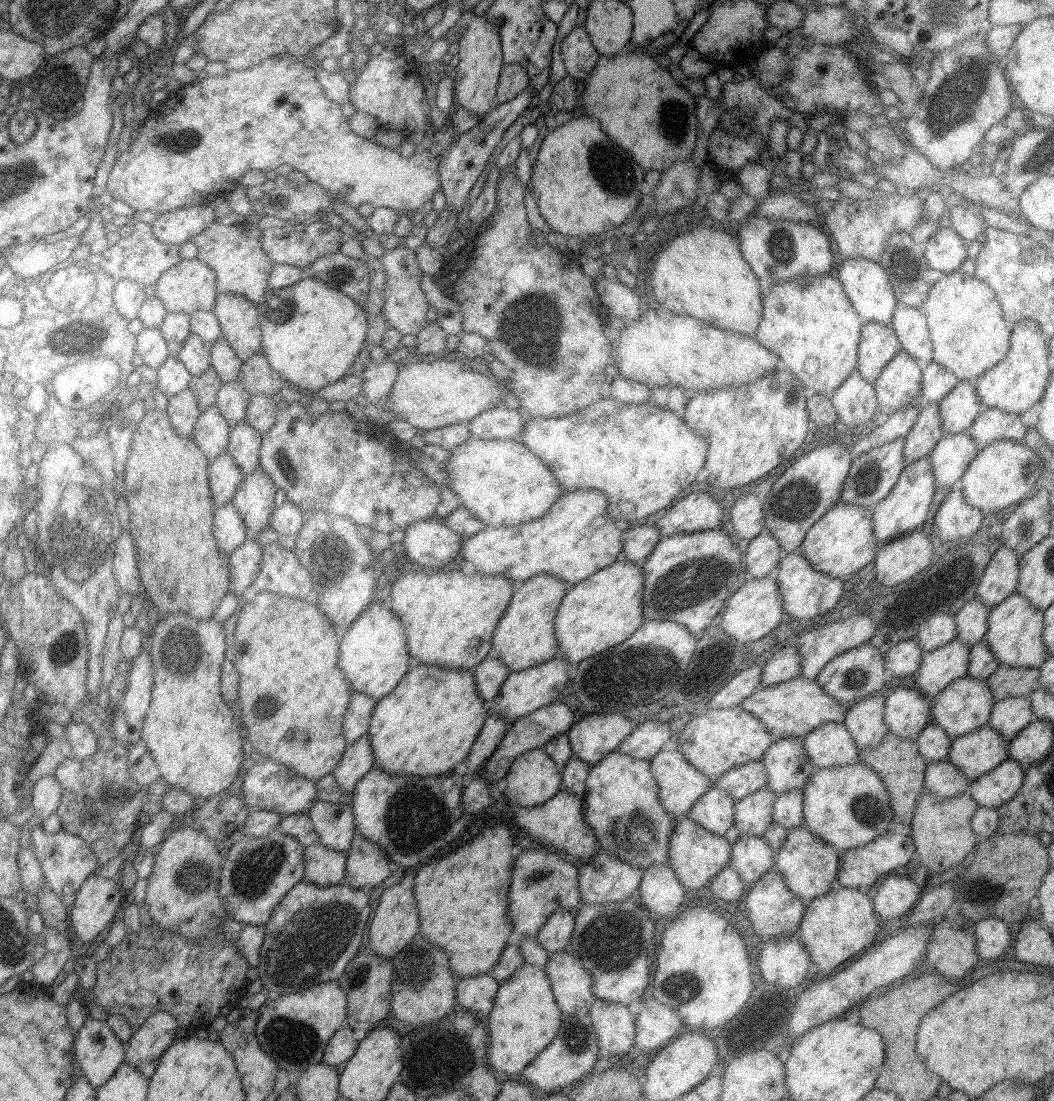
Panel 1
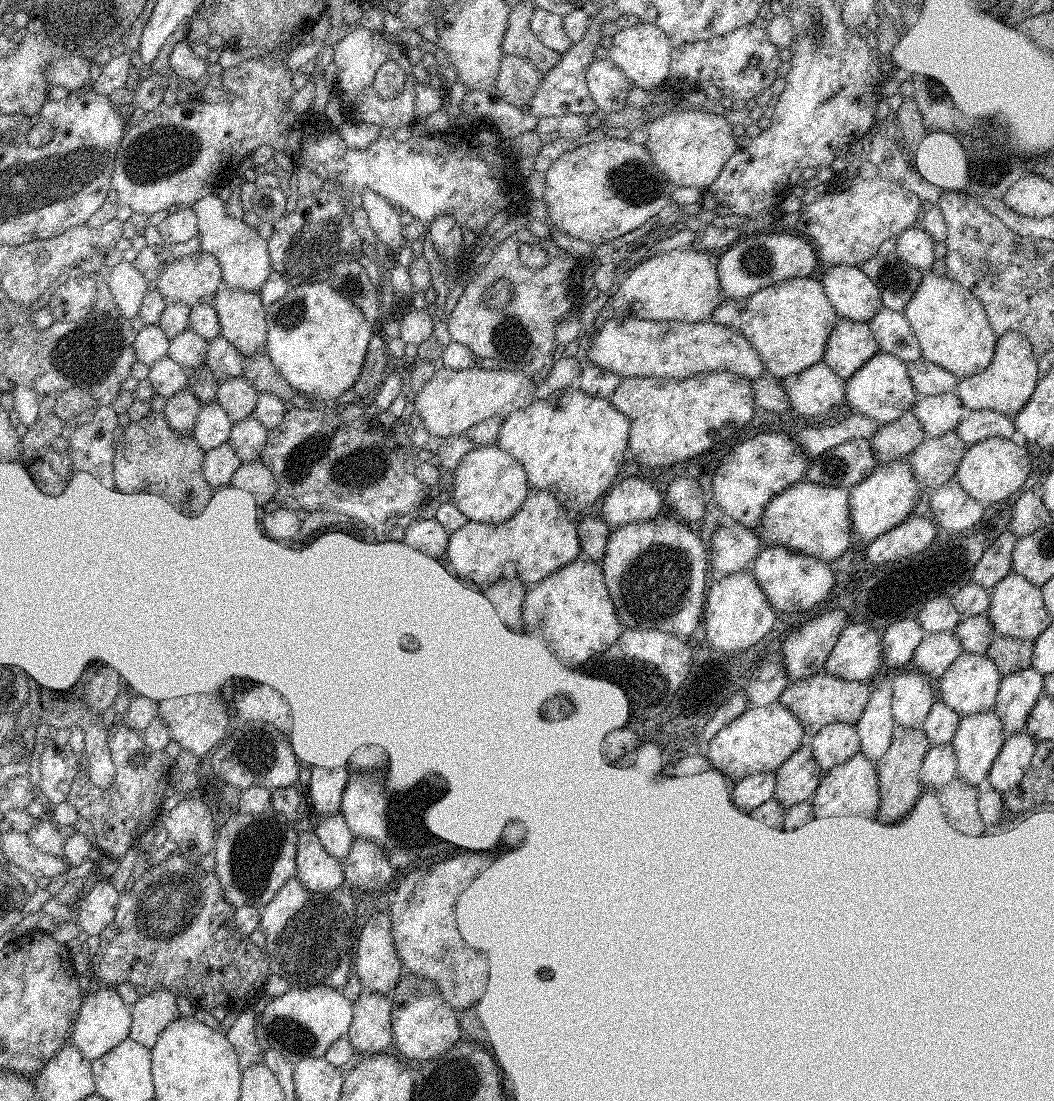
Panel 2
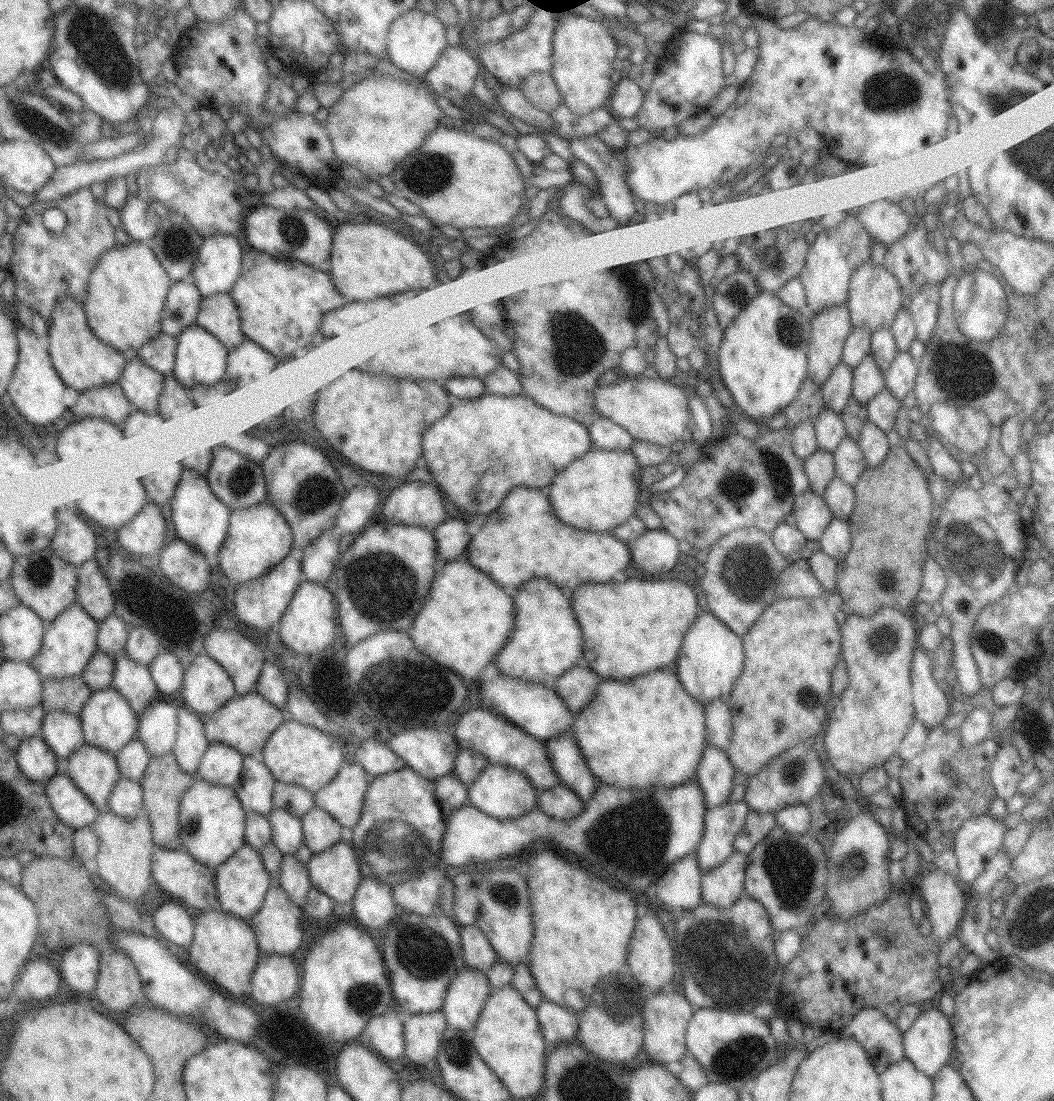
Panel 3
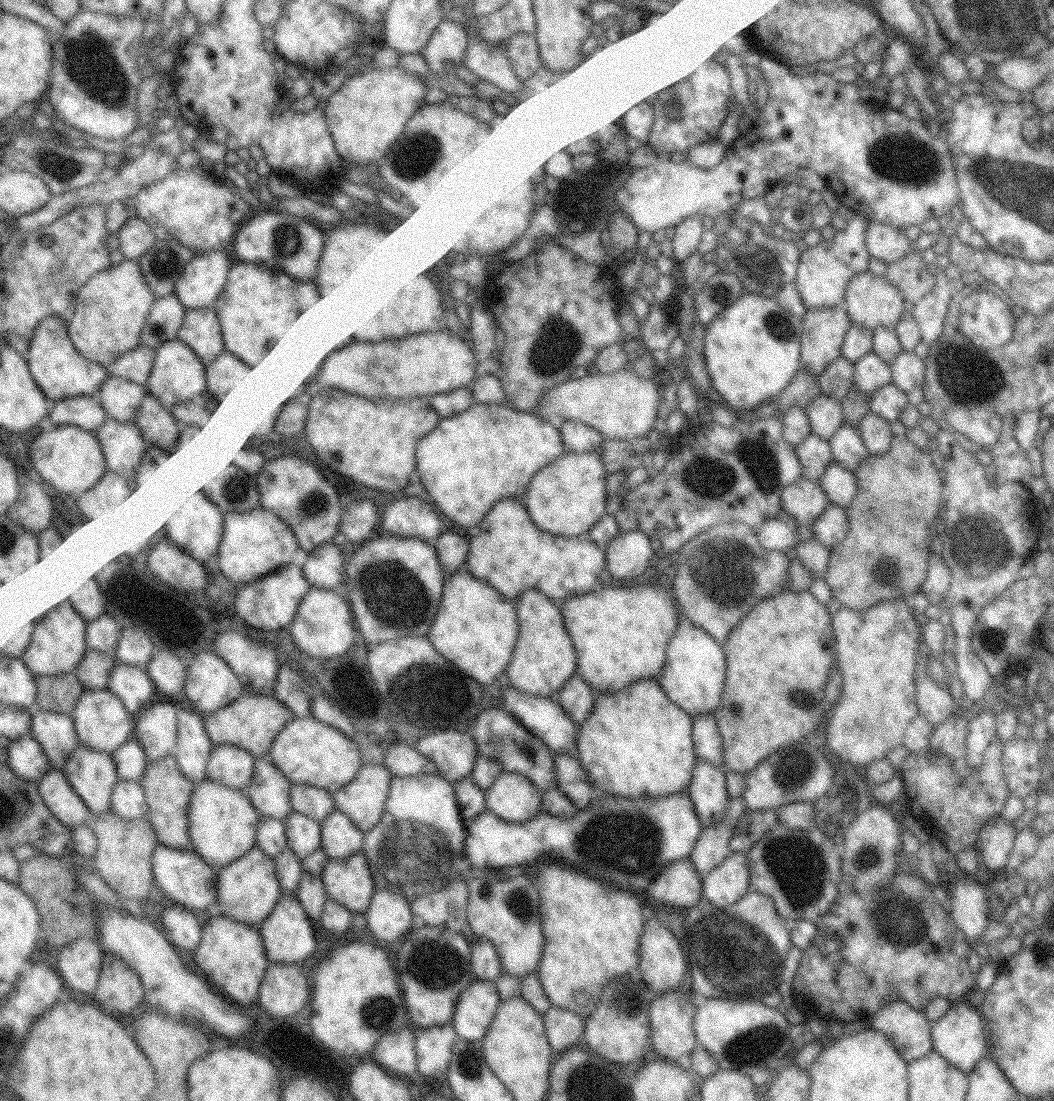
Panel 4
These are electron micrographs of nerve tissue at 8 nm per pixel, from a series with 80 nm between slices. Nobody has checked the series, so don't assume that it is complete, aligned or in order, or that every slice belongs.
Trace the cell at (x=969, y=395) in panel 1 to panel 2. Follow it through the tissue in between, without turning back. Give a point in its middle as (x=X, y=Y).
(x=939, y=412)

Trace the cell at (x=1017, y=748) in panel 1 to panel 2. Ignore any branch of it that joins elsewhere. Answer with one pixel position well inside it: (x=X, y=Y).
(x=1047, y=719)

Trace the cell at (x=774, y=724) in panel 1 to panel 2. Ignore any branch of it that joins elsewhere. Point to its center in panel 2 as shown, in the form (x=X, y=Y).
(x=818, y=701)

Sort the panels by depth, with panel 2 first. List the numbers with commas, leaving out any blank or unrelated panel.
2, 4, 3, 1

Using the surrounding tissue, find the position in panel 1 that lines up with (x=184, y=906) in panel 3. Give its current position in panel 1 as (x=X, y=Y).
(x=879, y=887)

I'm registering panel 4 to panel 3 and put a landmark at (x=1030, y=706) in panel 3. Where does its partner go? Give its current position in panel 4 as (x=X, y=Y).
(x=1035, y=700)

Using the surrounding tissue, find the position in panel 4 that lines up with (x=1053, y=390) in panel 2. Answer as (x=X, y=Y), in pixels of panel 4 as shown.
(x=12, y=379)

